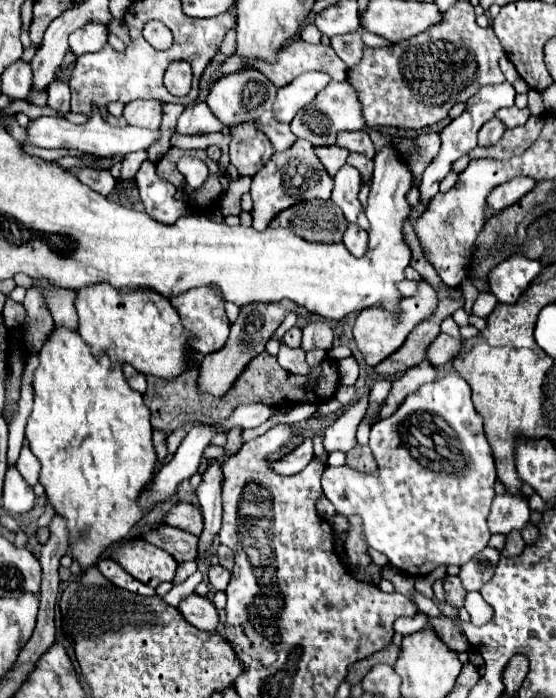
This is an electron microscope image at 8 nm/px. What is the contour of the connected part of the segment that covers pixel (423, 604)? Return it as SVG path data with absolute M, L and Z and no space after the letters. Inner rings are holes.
M416 592L416 604L418 604L418 608L420 608L426 616L430 616L430 618L442 616L442 612L438 610L438 606L436 606L430 598L424 598L424 596L422 596L422 594L418 594L418 592Z

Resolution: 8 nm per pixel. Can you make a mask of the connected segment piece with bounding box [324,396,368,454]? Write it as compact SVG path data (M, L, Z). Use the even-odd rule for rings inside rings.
M368 396L354 402L324 434L324 450L330 454L332 450L352 450L356 446L356 428L364 418L368 408Z

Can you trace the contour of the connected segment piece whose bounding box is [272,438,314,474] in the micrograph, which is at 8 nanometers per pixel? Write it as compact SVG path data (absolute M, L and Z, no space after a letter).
M306 438L288 456L284 456L278 462L272 462L272 468L280 474L298 474L300 470L304 470L310 464L312 458L314 458L314 444L312 444L312 438Z

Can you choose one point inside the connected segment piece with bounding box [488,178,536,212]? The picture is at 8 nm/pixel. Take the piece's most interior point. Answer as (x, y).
(506, 194)

